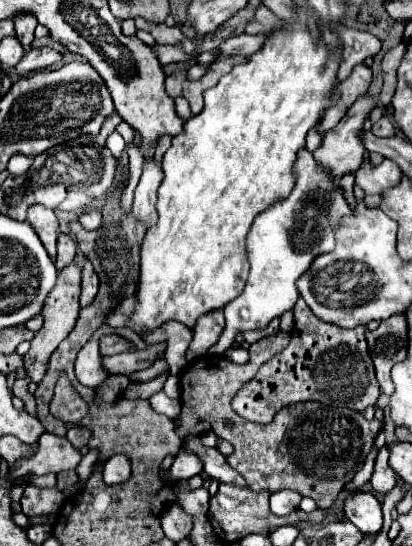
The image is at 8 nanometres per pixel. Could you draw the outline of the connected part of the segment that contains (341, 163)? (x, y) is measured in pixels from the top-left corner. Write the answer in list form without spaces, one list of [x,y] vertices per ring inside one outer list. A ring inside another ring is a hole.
[[[365,95],[357,99],[347,115],[339,121],[339,125],[325,133],[321,147],[313,153],[315,161],[327,167],[335,179],[343,177],[345,173],[355,173],[361,167],[365,149],[361,147],[359,131],[363,129],[363,121],[369,117],[373,107],[373,97]]]

